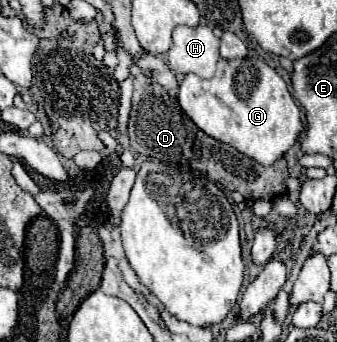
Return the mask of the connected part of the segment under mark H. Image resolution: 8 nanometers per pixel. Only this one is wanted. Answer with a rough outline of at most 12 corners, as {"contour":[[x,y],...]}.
{"contour":[[176,27],[168,67],[178,75],[214,75],[212,29]]}

